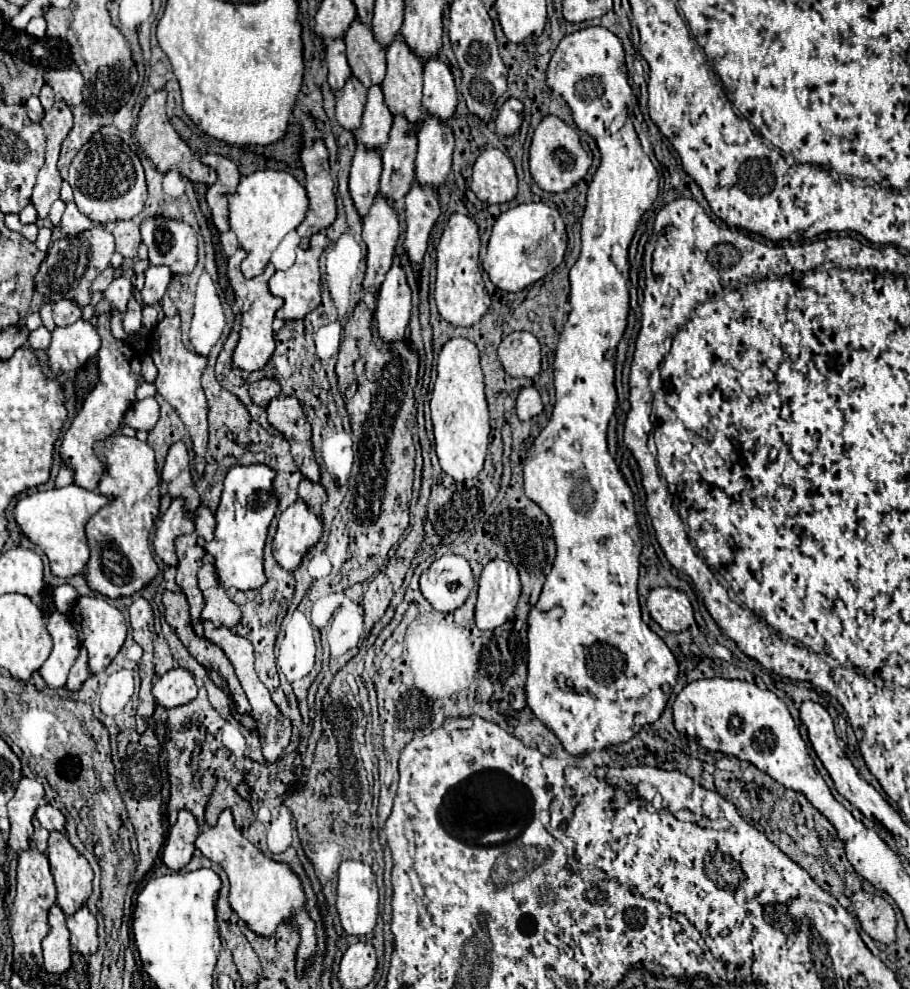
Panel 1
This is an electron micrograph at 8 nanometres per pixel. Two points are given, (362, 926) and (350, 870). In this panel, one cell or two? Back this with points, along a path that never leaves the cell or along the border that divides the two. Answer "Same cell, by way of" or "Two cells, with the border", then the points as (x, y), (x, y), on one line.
Same cell, by way of (365, 916)

